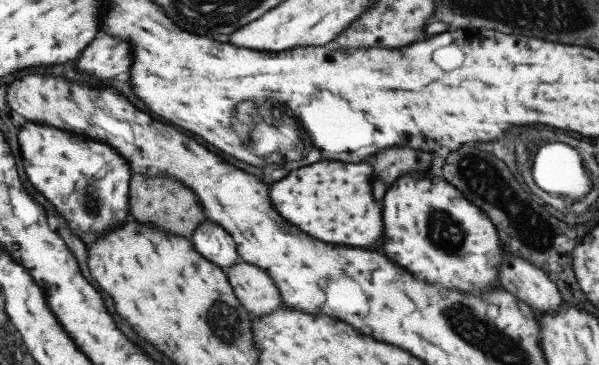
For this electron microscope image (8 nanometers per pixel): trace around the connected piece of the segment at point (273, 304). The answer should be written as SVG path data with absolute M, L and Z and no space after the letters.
M241 261L226 269L226 273L246 310L262 316L280 308L282 294L266 270Z

